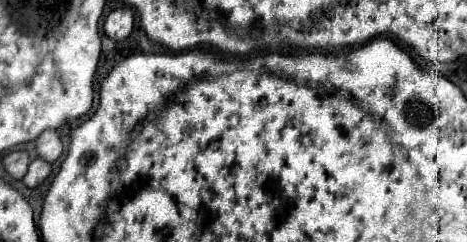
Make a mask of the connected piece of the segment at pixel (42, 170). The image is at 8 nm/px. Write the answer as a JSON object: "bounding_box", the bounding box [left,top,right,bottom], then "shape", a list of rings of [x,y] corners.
{"bounding_box":[23,159,51,187],"shape":[[[35,159],[31,165],[29,165],[29,171],[27,171],[27,175],[23,177],[23,183],[27,185],[27,187],[37,187],[37,185],[41,185],[47,177],[49,177],[49,173],[51,173],[51,165],[47,163],[47,161],[43,161],[43,159]]]}

